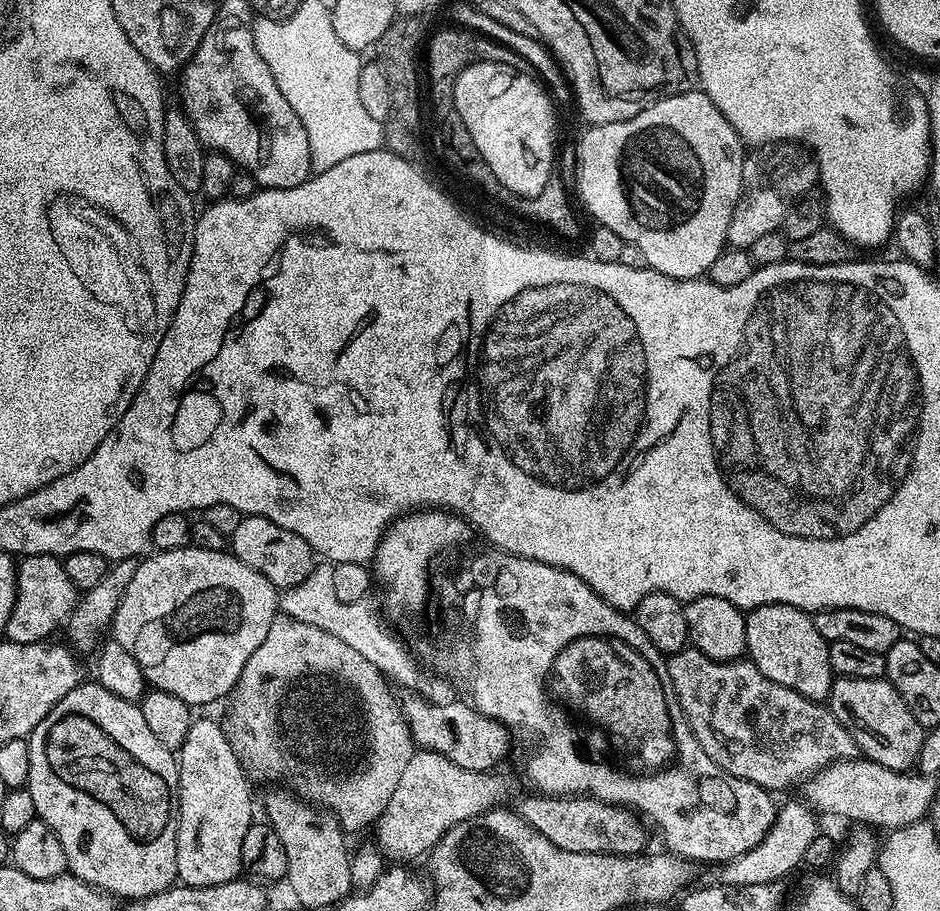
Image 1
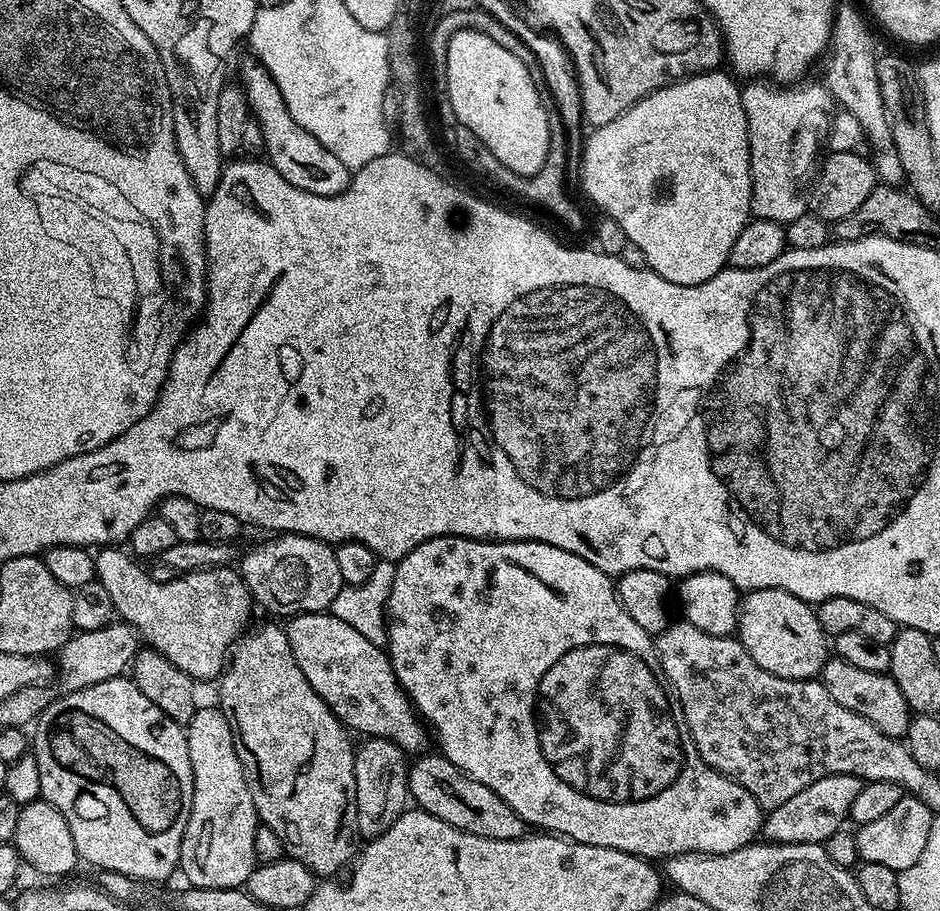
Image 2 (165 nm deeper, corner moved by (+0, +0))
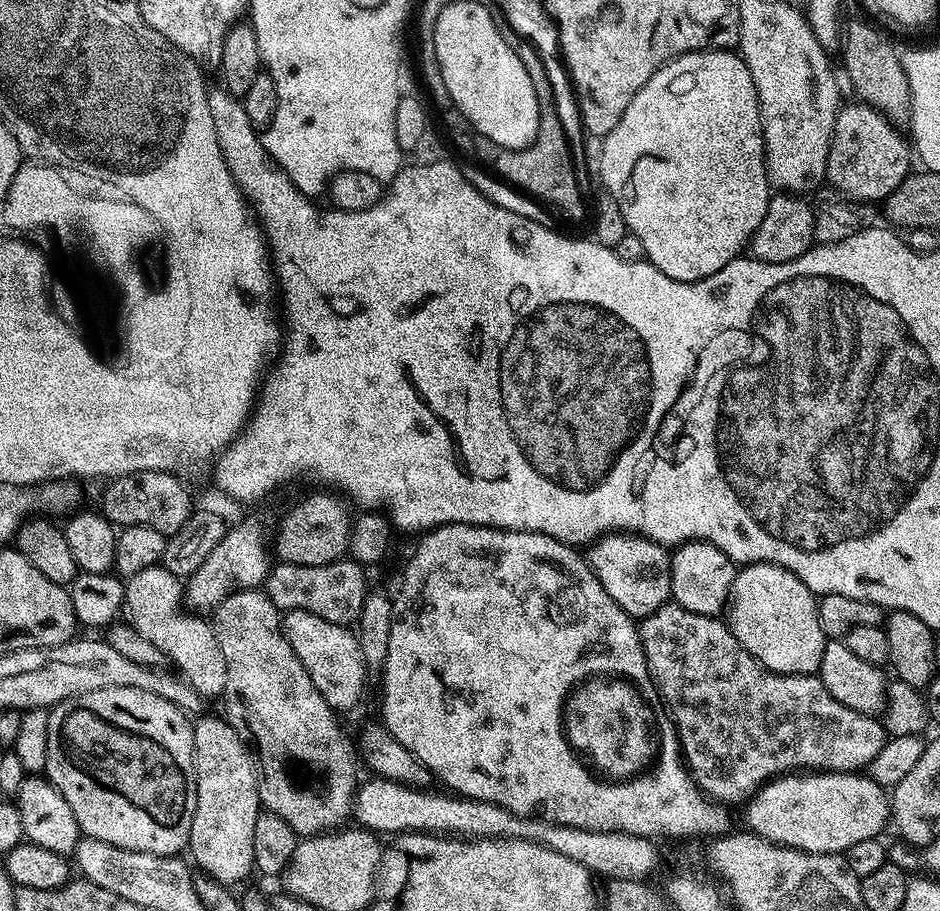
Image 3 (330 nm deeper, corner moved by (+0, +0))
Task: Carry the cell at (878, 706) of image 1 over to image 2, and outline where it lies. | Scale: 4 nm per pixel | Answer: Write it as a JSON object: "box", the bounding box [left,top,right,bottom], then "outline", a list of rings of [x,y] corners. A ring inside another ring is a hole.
{"box":[818,658,913,738],"outline":[[[829,658],[818,677],[821,684],[826,686],[830,698],[838,702],[838,706],[846,706],[846,710],[854,710],[854,714],[863,714],[882,734],[902,738],[908,729],[913,713],[908,707],[906,698],[902,698],[902,690],[893,682],[889,673],[870,674],[870,670],[857,670],[846,662]]]}

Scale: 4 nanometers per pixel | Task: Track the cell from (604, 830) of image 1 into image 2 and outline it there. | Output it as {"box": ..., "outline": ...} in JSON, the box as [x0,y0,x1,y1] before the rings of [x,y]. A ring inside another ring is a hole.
{"box":[407,754,528,841],"outline":[[[420,754],[407,765],[408,794],[415,802],[415,807],[422,812],[434,814],[434,818],[442,818],[442,822],[450,822],[458,830],[479,837],[493,838],[494,841],[512,841],[527,833],[528,825],[494,790],[484,786],[474,778],[470,778],[454,762],[439,754]]]}

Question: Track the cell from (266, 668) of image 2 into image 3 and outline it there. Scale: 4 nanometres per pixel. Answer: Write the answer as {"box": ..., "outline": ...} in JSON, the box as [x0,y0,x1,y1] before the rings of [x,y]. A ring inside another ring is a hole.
{"box":[210,590,358,837],"outline":[[[253,590],[235,592],[226,598],[210,616],[210,625],[226,662],[226,684],[222,695],[223,715],[228,725],[245,742],[250,742],[256,761],[260,803],[267,811],[278,814],[282,822],[294,829],[297,837],[319,836],[349,823],[358,791],[356,764],[358,752],[354,740],[344,733],[337,713],[318,694],[310,674],[298,662],[298,654],[290,646],[282,627],[281,609],[270,602],[267,592]]]}

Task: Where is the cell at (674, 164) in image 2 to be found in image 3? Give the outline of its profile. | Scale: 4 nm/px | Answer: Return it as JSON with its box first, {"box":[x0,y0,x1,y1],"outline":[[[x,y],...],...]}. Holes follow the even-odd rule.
{"box":[598,50,770,282],"outline":[[[705,50],[702,52],[687,52],[668,64],[663,64],[634,94],[630,106],[626,106],[626,114],[618,118],[618,126],[610,130],[610,134],[603,137],[600,148],[600,172],[598,168],[598,180],[604,183],[603,191],[618,202],[622,210],[622,218],[626,222],[629,232],[642,241],[647,263],[653,264],[662,274],[666,274],[675,280],[690,282],[701,280],[710,274],[718,274],[722,266],[726,266],[731,260],[737,259],[740,252],[749,247],[752,235],[758,230],[762,218],[766,214],[766,206],[770,199],[770,185],[768,171],[764,161],[764,135],[762,134],[762,122],[760,121],[760,107],[758,106],[758,94],[754,90],[754,78],[750,78],[750,70],[746,66],[743,56],[732,50]]]}

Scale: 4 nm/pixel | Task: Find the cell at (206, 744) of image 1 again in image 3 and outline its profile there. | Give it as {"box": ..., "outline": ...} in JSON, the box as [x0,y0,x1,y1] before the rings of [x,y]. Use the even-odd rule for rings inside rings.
{"box":[187,715,262,886],"outline":[[[223,715],[204,716],[192,726],[194,766],[196,767],[196,809],[188,835],[187,851],[196,859],[195,867],[219,884],[233,886],[254,872],[254,822],[258,822],[262,805],[256,785],[256,761],[249,745],[228,725]]]}

